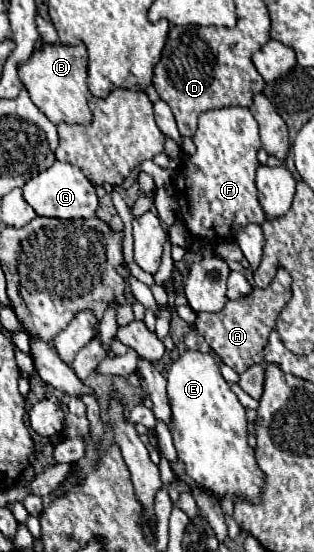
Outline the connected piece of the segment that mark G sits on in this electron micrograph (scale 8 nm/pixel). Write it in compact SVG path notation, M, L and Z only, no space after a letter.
M58 160L46 172L40 172L36 178L26 182L22 194L38 216L48 216L48 218L62 218L62 220L92 218L98 208L96 190L92 182L82 174L82 170Z

